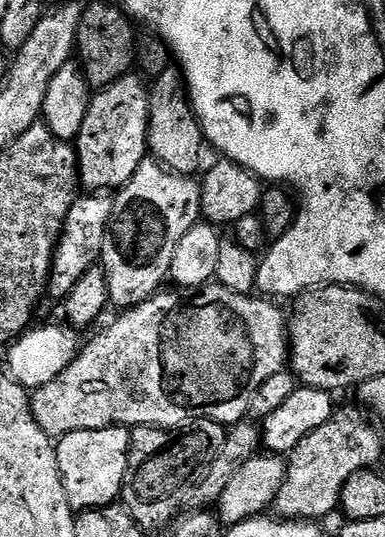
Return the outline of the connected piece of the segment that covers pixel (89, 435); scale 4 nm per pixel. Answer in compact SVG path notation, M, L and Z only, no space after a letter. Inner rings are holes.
M108 427L67 433L62 439L56 440L55 446L63 489L74 512L90 511L96 507L111 507L120 500L129 464L130 428Z

